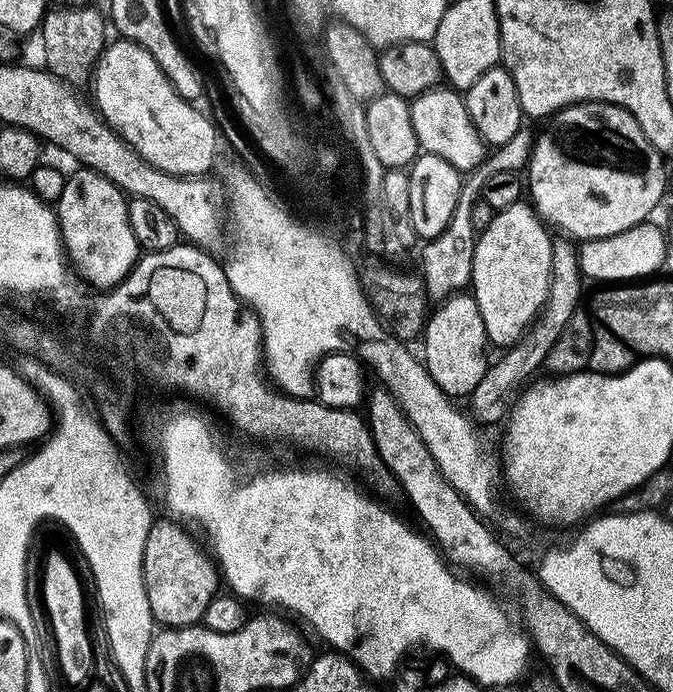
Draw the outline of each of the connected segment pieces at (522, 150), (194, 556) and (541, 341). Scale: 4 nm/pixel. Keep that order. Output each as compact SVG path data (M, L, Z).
M522 126L519 132L514 134L514 138L510 138L510 141L505 144L493 147L485 155L484 161L463 177L458 194L458 206L454 206L454 214L450 218L446 230L442 230L442 234L427 241L423 245L425 248L420 252L421 269L419 268L419 271L423 275L429 301L449 300L451 296L463 293L471 285L472 271L474 270L474 250L478 235L472 221L472 208L476 201L481 199L486 186L486 178L490 178L490 174L499 174L502 170L520 172L527 165L532 156L534 140L535 131L528 129L528 126Z
M157 519L146 534L144 547L144 585L146 598L150 598L152 619L157 625L169 628L199 625L206 606L218 595L216 587L221 587L221 573L201 541L196 541L183 523L161 519Z
M558 238L552 243L552 282L548 288L547 302L535 323L524 333L518 344L511 345L502 353L502 360L496 359L489 365L486 374L472 392L468 405L470 415L477 424L500 423L511 413L518 399L517 392L532 378L537 369L544 365L555 342L573 321L576 306L582 294L584 275L580 269L579 249L568 238Z

